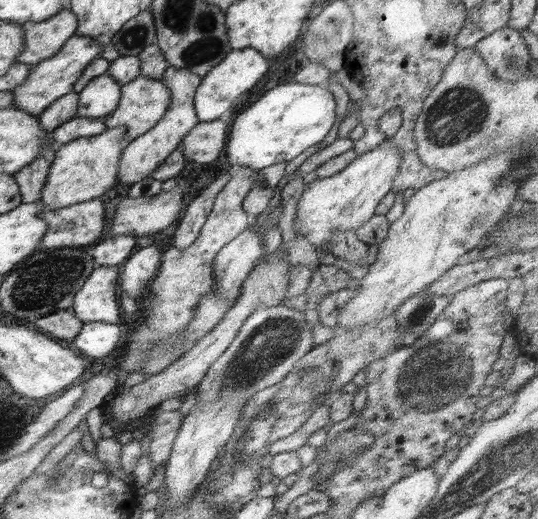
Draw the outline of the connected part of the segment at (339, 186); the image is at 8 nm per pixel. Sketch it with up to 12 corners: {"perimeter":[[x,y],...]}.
{"perimeter":[[392,138],[342,172],[306,184],[296,234],[328,255],[332,231],[356,230],[392,191]]}

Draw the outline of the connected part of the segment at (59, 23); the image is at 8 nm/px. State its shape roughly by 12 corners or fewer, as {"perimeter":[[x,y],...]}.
{"perimeter":[[66,9],[48,20],[27,20],[17,60],[54,56],[75,36],[77,16]]}

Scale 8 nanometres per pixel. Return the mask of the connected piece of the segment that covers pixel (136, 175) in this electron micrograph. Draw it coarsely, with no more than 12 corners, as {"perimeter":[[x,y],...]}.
{"perimeter":[[168,65],[164,116],[123,148],[117,166],[129,186],[150,177],[199,123],[202,77]]}

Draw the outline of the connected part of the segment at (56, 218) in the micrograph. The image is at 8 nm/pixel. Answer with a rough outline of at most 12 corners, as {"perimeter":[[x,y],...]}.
{"perimeter":[[101,199],[39,212],[41,248],[88,248],[104,240]]}

